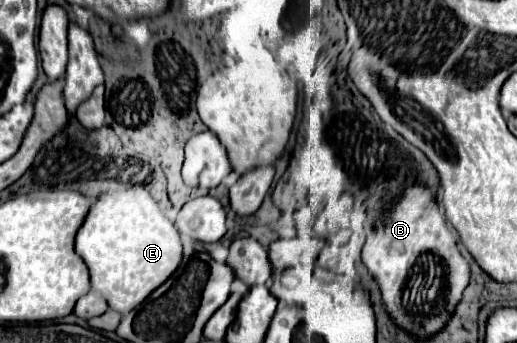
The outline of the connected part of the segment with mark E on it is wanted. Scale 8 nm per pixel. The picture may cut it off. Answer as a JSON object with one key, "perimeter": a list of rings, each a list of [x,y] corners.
{"perimeter":[[[134,185],[116,193],[106,193],[92,205],[84,225],[76,235],[76,253],[84,259],[84,263],[90,269],[92,291],[100,293],[108,301],[110,309],[124,315],[136,309],[140,301],[146,301],[148,293],[152,293],[152,289],[158,289],[164,281],[168,281],[168,277],[172,277],[172,273],[180,267],[182,241],[178,229],[162,215],[158,203],[150,197],[144,185]]]}

